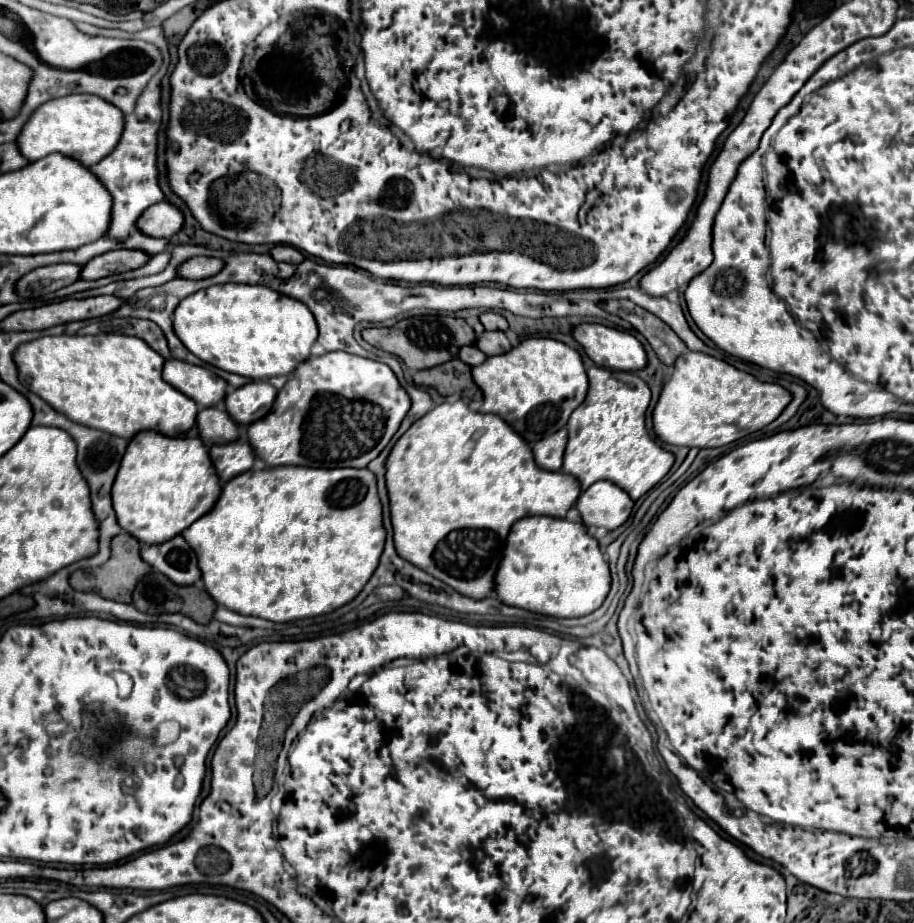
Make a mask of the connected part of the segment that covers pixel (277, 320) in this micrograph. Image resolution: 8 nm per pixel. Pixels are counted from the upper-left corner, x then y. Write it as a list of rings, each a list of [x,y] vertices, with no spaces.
[[[236,283],[212,285],[204,291],[186,297],[174,313],[174,331],[178,339],[186,345],[186,349],[190,349],[198,359],[218,369],[244,375],[250,379],[270,379],[276,375],[294,373],[298,363],[310,357],[310,347],[318,337],[314,315],[304,303],[290,299],[278,291],[272,291],[270,287],[264,285],[236,285]]]

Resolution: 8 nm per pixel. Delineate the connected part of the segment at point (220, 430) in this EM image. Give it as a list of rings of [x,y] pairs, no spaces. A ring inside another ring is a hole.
[[[210,407],[198,413],[198,429],[202,443],[210,449],[210,445],[226,445],[240,437],[238,423],[226,413],[224,407]]]

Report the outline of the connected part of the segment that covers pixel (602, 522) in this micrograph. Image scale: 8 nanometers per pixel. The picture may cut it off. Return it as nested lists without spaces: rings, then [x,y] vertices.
[[[598,481],[582,493],[582,497],[576,501],[576,507],[586,525],[606,527],[612,531],[630,517],[634,501],[624,489],[618,489],[618,485],[610,481]]]

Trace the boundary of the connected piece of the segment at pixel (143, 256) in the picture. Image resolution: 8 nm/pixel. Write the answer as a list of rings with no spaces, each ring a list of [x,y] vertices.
[[[118,249],[104,255],[94,257],[88,261],[82,269],[82,279],[100,279],[116,273],[126,273],[132,269],[138,269],[146,265],[150,259],[148,253],[142,253],[138,249]]]

